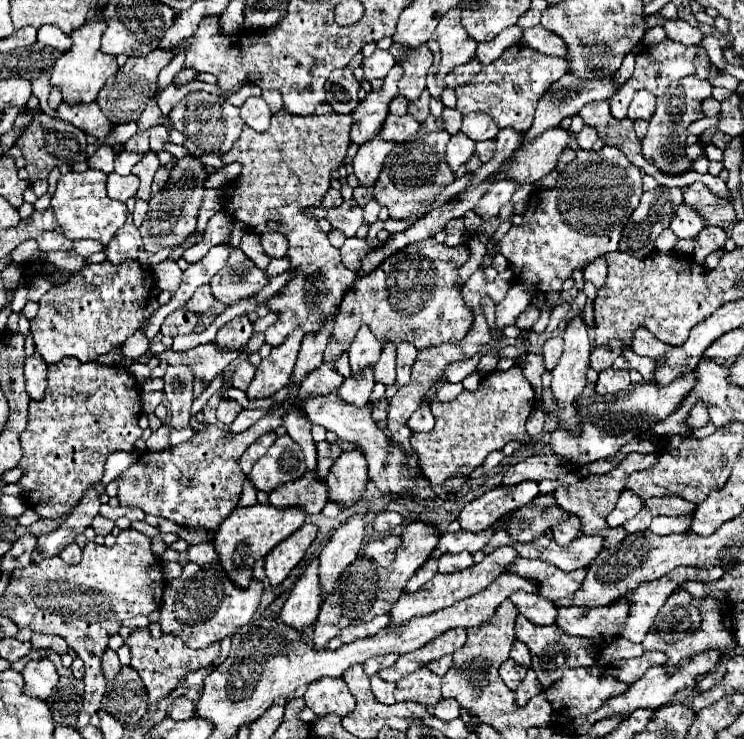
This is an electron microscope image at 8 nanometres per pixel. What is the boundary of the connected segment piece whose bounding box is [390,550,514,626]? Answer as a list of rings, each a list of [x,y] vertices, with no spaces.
[[[494,552],[494,554],[488,554],[484,558],[484,562],[480,564],[474,564],[472,568],[466,568],[462,572],[454,572],[454,574],[436,574],[430,582],[426,582],[424,586],[420,586],[418,592],[404,592],[398,602],[392,606],[390,610],[390,616],[392,616],[392,624],[390,626],[400,626],[400,624],[406,624],[408,620],[416,618],[416,616],[428,616],[436,610],[442,610],[442,608],[448,608],[464,598],[470,598],[474,596],[476,592],[482,592],[484,588],[488,588],[488,584],[492,584],[492,580],[496,578],[496,574],[504,574],[508,570],[508,564],[512,564],[514,560],[514,554],[510,552]]]

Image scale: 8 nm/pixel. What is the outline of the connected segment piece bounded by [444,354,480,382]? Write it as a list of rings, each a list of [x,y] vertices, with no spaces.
[[[476,354],[474,358],[470,358],[470,360],[466,360],[466,362],[452,362],[452,364],[446,368],[444,378],[446,378],[448,382],[462,382],[466,376],[470,376],[470,374],[478,368],[478,360],[480,360],[480,356]]]

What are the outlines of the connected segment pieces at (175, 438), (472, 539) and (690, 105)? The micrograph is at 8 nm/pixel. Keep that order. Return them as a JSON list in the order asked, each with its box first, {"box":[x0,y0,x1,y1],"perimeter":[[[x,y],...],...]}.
[{"box":[169,426,196,447],"perimeter":[[[190,426],[172,430],[169,436],[170,447],[189,440],[192,436],[194,436],[194,434],[196,434],[196,431]]]},{"box":[432,524,498,558],"perimeter":[[[494,524],[492,528],[484,530],[484,532],[468,532],[468,530],[460,530],[456,534],[442,534],[440,536],[440,542],[438,542],[438,548],[432,552],[432,558],[440,558],[442,554],[446,552],[452,552],[452,554],[458,554],[458,552],[480,552],[484,550],[484,546],[488,544],[488,540],[494,536],[498,524]]]},{"box":[642,76,712,176],"perimeter":[[[686,76],[682,80],[676,80],[662,98],[658,98],[656,112],[652,116],[650,128],[646,138],[642,140],[642,152],[644,158],[650,160],[660,172],[668,176],[678,176],[692,170],[692,160],[686,158],[686,138],[688,138],[688,126],[704,116],[700,116],[700,104],[710,98],[712,86],[708,80],[698,80],[696,76]]]}]

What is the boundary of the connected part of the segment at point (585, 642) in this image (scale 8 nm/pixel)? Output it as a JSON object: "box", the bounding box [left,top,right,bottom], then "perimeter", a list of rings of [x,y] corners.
{"box":[514,616,602,688],"perimeter":[[[518,616],[514,630],[516,630],[516,638],[520,642],[524,642],[530,650],[530,656],[532,656],[530,668],[536,672],[542,688],[550,688],[556,680],[560,680],[562,672],[568,668],[580,668],[580,666],[586,668],[586,666],[596,664],[594,654],[598,658],[602,652],[602,646],[596,644],[596,640],[570,636],[566,632],[560,632],[560,628],[556,628],[556,626],[536,626],[530,620],[524,620],[524,616]]]}

